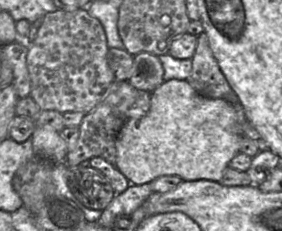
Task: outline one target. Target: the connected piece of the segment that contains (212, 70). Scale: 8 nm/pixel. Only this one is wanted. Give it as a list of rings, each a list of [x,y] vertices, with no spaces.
[[[203,32],[197,36],[197,45],[192,59],[192,69],[187,81],[201,95],[224,99],[238,104],[239,98],[222,73]]]

